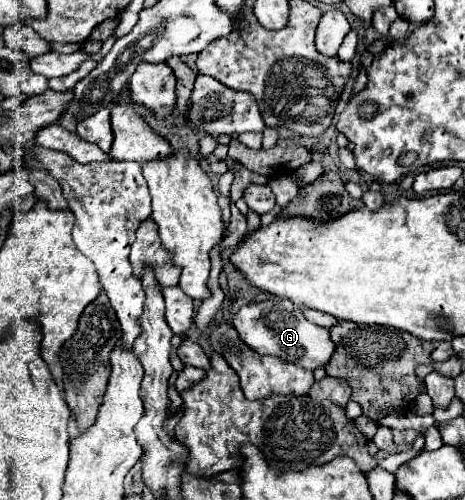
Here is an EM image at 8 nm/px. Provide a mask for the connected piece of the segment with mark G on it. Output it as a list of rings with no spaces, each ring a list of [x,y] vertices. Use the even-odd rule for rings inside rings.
[[[266,300],[258,304],[246,304],[236,312],[232,324],[238,330],[240,338],[258,354],[272,354],[308,370],[326,366],[334,352],[330,332],[322,326],[308,322],[302,314],[302,308],[290,304],[290,300]]]

